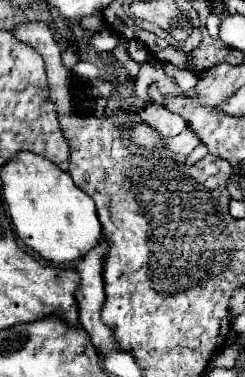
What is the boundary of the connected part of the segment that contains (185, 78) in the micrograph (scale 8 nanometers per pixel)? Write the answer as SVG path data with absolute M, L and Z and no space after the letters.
M165 65L165 73L167 73L169 77L173 77L175 83L177 83L183 91L193 89L193 87L197 85L197 79L199 79L197 73L191 73L191 71L179 71L175 65Z

